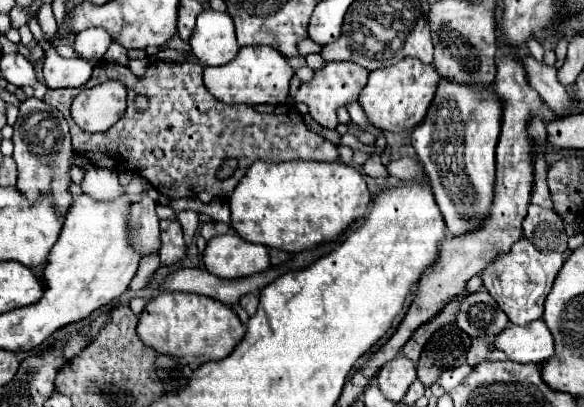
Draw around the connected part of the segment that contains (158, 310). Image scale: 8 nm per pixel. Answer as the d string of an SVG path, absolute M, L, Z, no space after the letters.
M159 293L147 303L139 317L137 335L143 343L161 355L175 357L179 363L197 369L207 361L225 359L243 339L245 327L239 317L221 301L195 293Z

